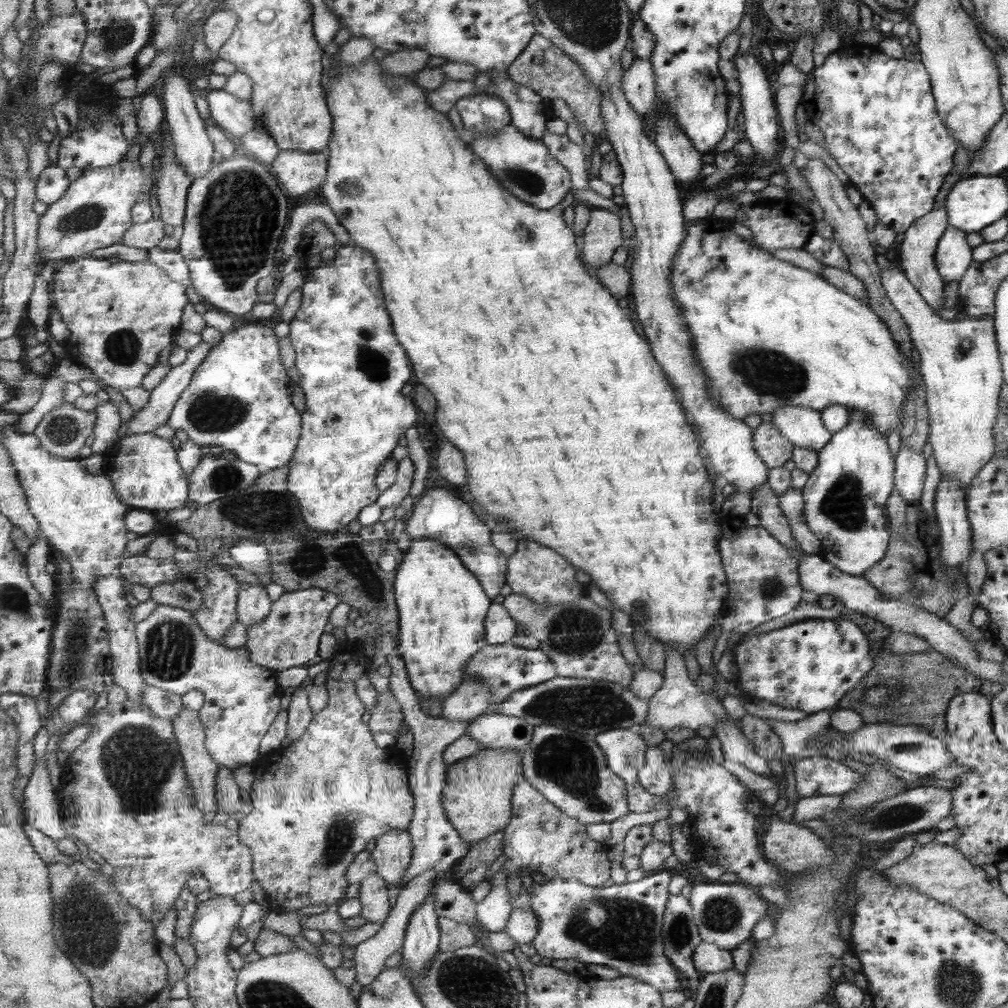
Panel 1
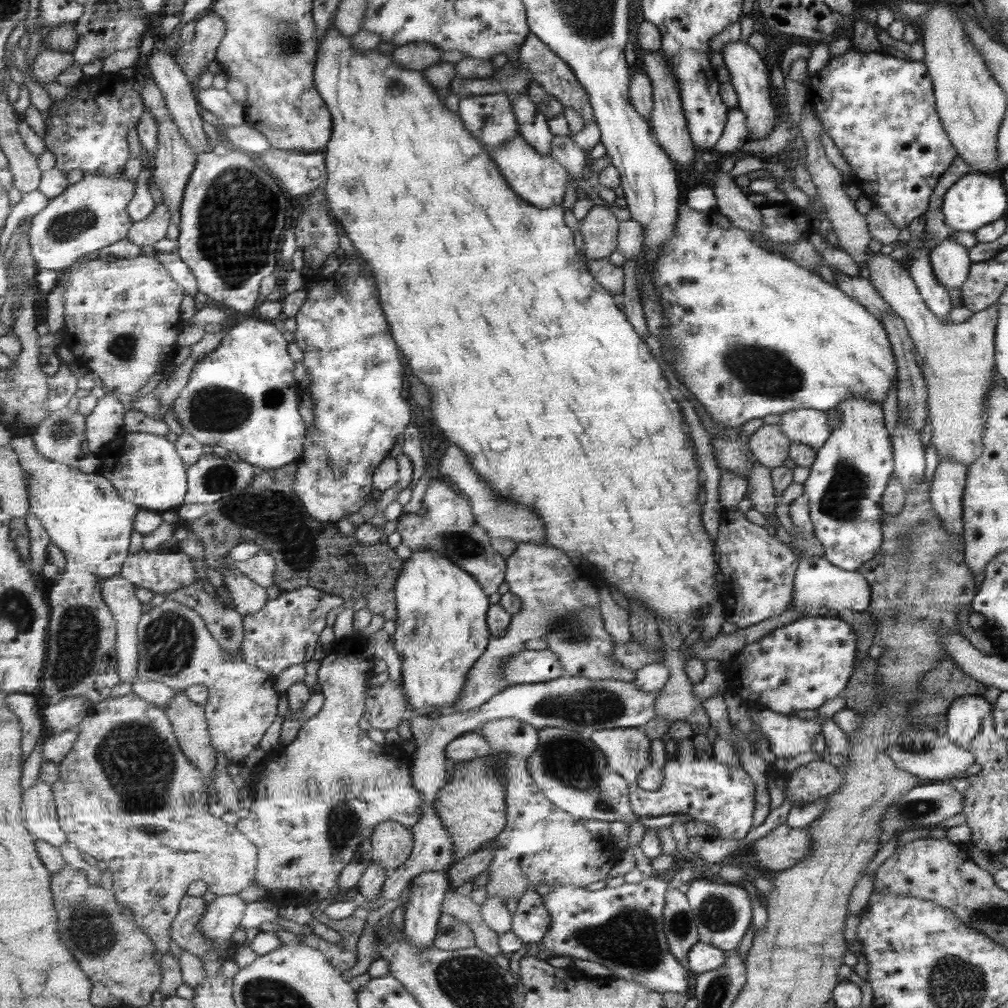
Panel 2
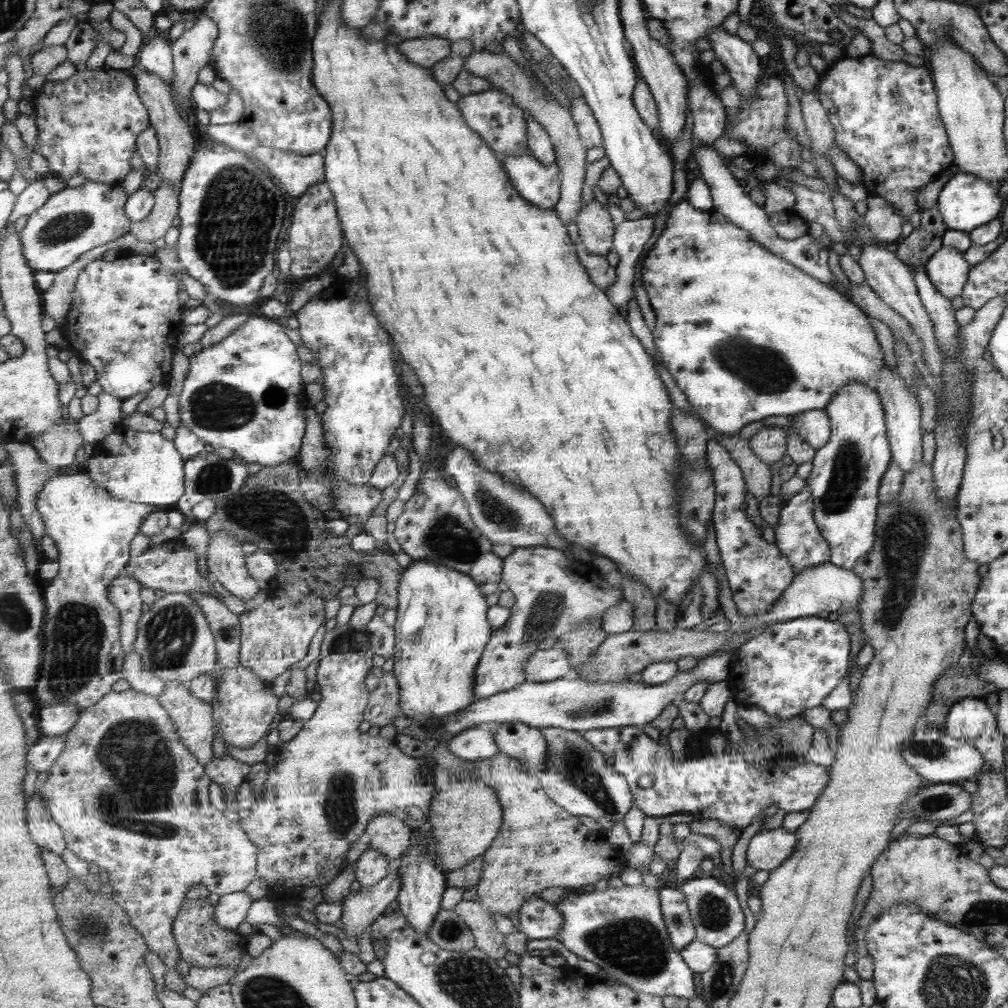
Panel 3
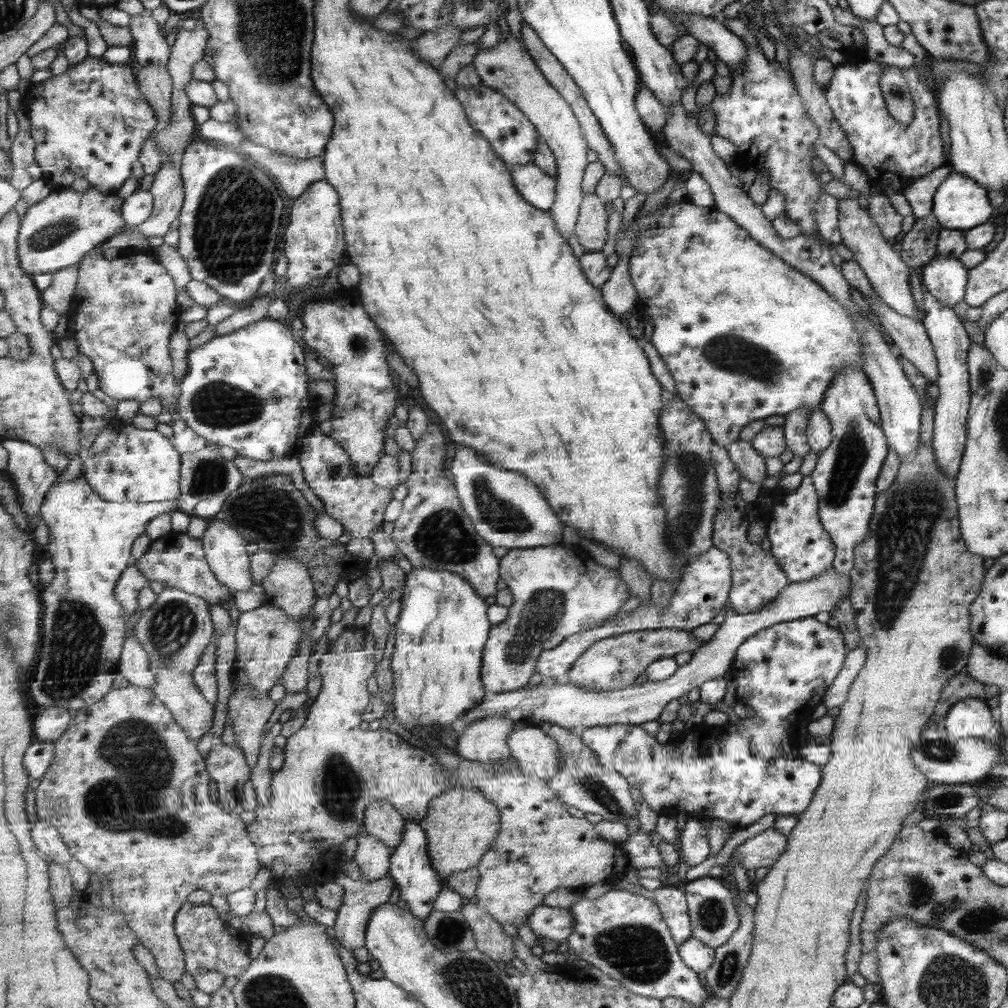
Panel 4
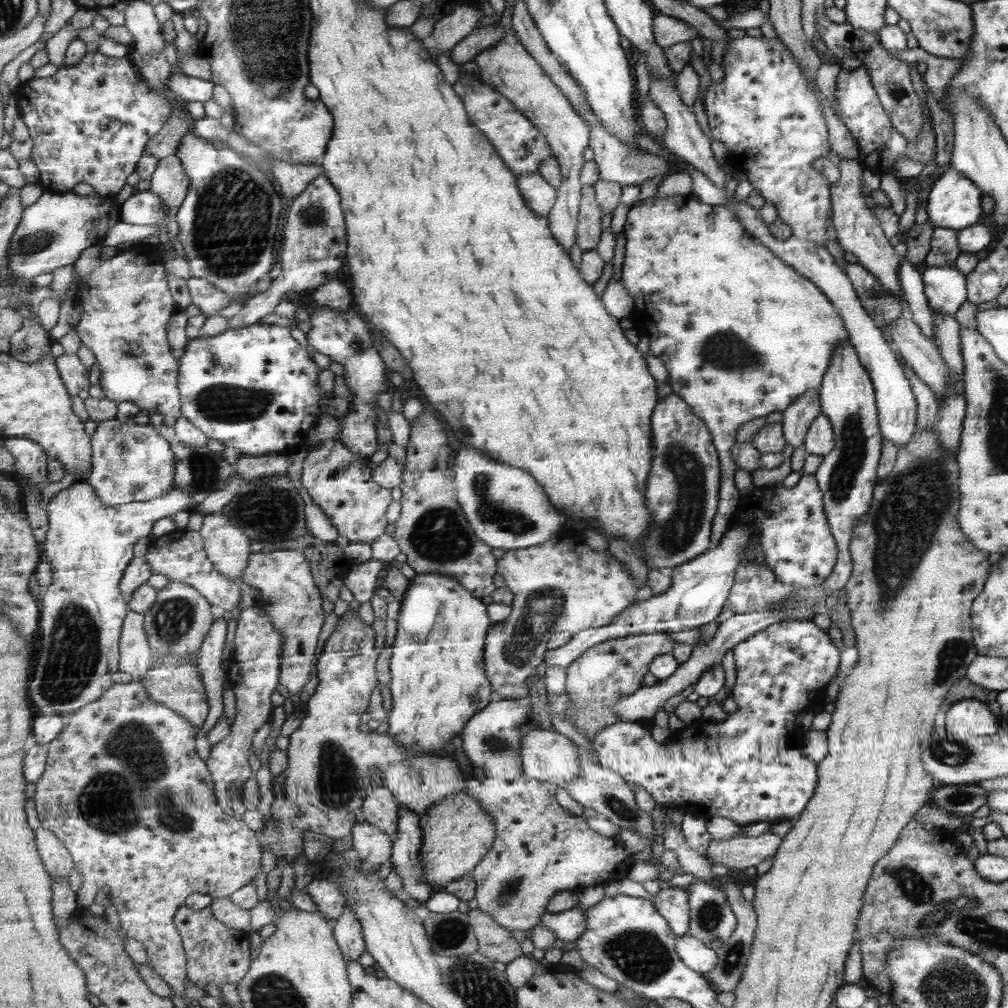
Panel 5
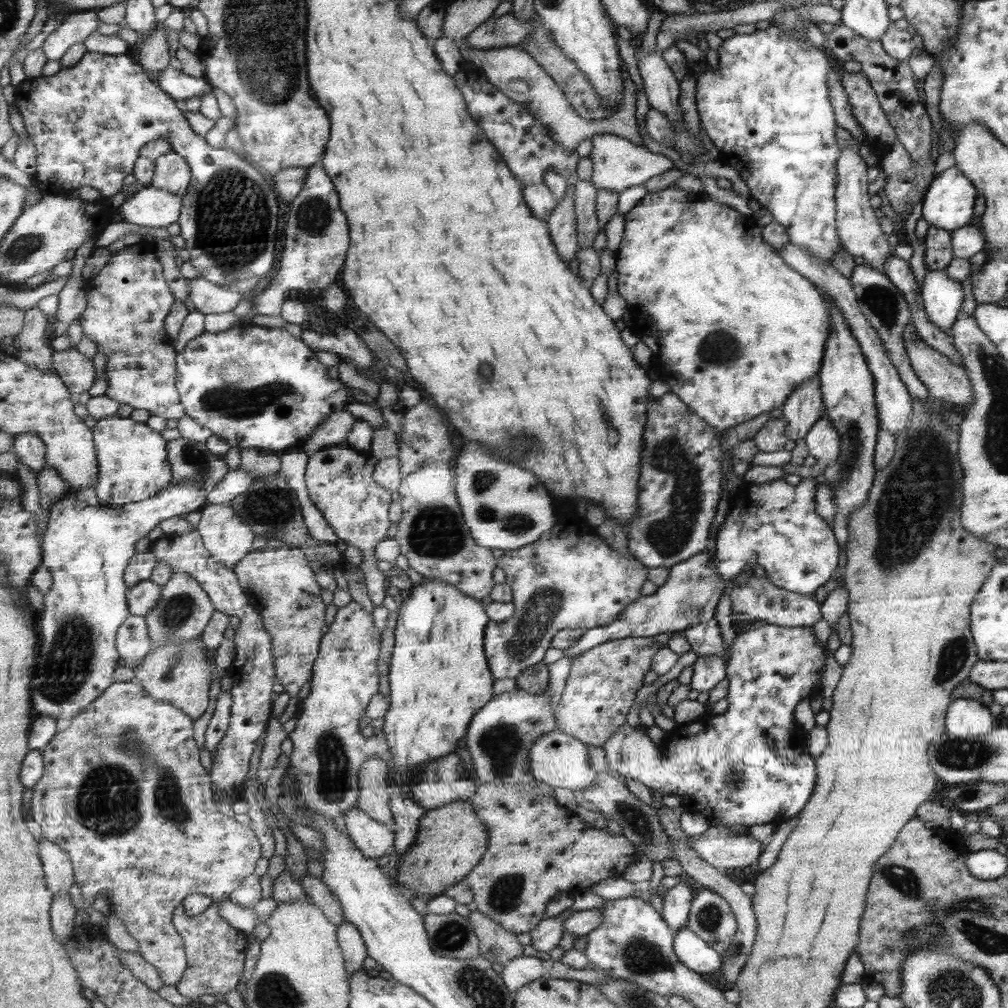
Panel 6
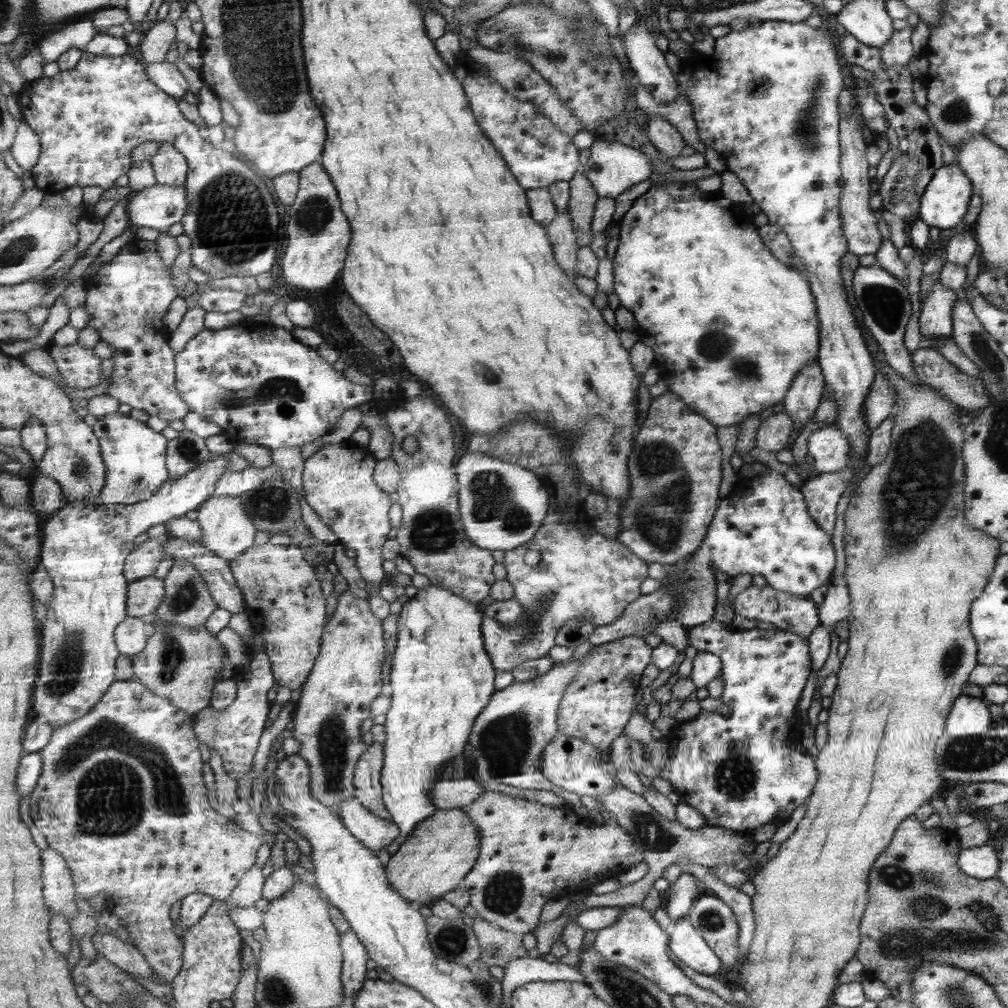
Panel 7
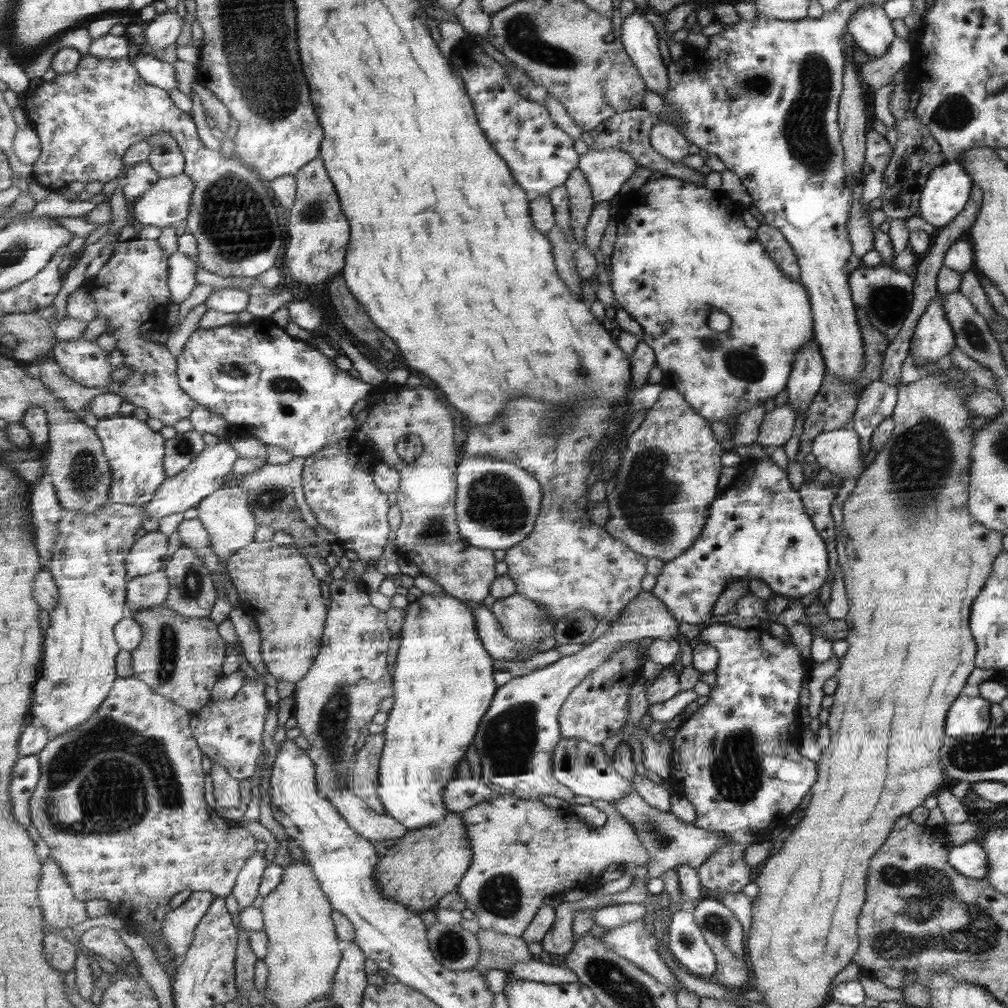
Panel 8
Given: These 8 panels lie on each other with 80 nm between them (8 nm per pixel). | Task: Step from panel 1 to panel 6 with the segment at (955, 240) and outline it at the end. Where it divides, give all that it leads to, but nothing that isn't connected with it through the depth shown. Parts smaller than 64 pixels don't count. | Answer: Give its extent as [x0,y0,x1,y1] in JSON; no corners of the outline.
[920,270,963,332]

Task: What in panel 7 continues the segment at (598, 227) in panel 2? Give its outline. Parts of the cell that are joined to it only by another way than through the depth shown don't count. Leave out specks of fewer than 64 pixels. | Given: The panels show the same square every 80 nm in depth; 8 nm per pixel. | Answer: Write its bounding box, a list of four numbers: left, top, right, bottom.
[570,172,600,247]

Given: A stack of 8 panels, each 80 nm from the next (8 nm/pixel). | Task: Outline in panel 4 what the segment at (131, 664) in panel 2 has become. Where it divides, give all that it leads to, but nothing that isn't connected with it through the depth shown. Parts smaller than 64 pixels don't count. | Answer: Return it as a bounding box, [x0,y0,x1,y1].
[116,563,149,620]

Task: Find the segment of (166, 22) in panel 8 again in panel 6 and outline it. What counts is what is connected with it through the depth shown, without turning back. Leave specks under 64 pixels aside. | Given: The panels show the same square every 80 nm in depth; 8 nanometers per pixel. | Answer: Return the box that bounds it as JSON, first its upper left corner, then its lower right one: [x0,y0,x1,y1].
[140,28,171,78]

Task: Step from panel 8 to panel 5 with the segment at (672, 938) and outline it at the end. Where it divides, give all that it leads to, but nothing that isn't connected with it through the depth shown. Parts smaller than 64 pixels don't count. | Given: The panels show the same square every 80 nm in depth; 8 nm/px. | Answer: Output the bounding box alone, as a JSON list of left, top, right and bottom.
[676,933,716,976]

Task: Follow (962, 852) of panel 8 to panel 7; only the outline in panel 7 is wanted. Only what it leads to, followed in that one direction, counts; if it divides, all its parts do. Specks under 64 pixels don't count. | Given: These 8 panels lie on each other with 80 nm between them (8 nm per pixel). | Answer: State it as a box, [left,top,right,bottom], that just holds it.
[956,842,999,880]

